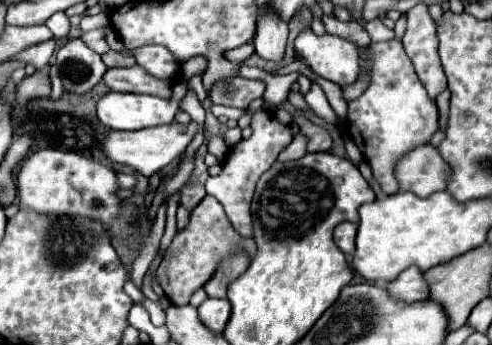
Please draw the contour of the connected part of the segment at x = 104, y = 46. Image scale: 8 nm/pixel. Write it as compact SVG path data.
M100 27L100 29L92 29L92 31L88 31L88 33L82 33L80 37L88 43L88 47L92 49L92 51L96 51L96 53L106 53L110 47L108 47L108 43L106 43L106 37L104 37L104 27Z

